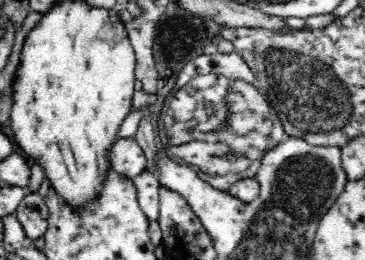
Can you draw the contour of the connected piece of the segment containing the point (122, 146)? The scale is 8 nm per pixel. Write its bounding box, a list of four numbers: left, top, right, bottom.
[111,137,147,179]

